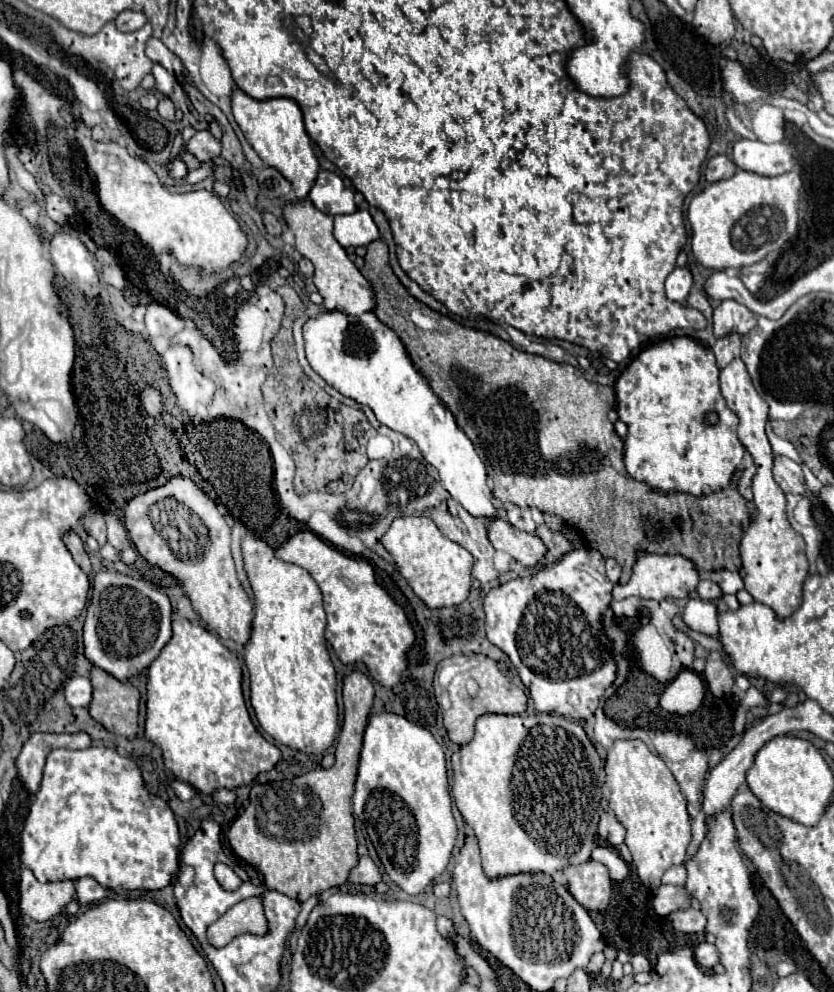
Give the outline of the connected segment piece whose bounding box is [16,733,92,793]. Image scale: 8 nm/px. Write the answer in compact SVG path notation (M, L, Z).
M34 733L22 747L18 755L18 773L30 793L36 793L42 781L44 759L48 749L86 749L92 741L88 741L88 733Z

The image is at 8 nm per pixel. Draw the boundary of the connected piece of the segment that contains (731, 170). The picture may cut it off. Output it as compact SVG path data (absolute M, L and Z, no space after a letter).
M716 155L708 161L708 167L706 167L706 179L712 183L712 181L720 181L720 179L726 179L726 177L732 177L734 173L738 171L738 167L734 165L734 161L728 157L728 155Z

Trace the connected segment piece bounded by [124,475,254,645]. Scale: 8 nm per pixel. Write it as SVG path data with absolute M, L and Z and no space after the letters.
M174 475L164 485L128 501L124 523L138 553L182 583L194 611L214 633L240 645L248 641L254 613L252 601L236 575L230 553L230 527L218 511L216 501L202 487L188 477Z

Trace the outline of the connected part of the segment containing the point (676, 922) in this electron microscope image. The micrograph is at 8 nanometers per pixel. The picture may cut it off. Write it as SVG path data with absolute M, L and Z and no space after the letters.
M694 907L680 909L680 911L674 911L668 919L670 919L674 931L678 931L678 933L686 933L686 935L704 933L706 917L704 917L704 913L700 909L694 909Z

